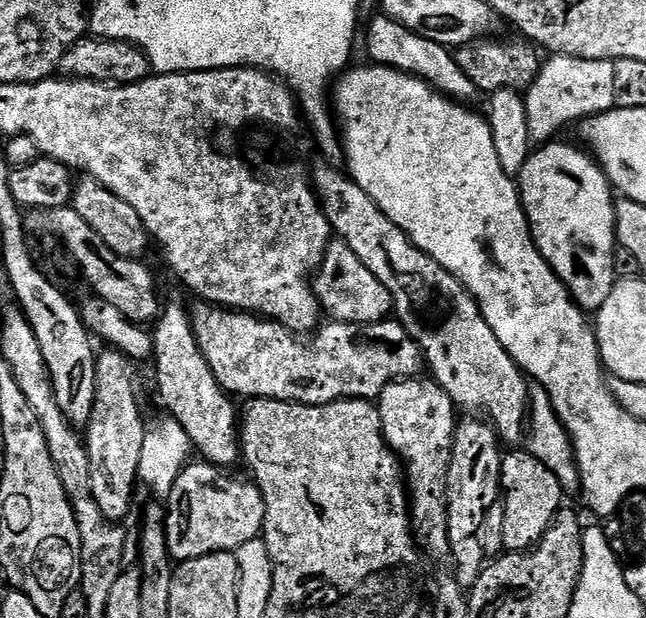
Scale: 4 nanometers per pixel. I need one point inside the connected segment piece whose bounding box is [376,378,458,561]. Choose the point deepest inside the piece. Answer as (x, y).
(418, 418)

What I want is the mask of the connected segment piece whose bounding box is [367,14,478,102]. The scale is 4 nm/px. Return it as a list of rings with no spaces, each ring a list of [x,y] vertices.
[[[377,14],[368,24],[368,60],[373,64],[384,64],[387,68],[396,68],[418,76],[432,85],[437,92],[457,101],[468,102],[472,95],[477,95],[478,85],[467,71],[460,69],[460,64],[451,56],[445,45],[434,42],[414,30],[399,24],[394,18]]]

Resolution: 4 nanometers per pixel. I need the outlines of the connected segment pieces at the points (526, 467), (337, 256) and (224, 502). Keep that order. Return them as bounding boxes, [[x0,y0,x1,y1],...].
[[500,450,566,552],[314,242,393,324],[167,463,264,562]]

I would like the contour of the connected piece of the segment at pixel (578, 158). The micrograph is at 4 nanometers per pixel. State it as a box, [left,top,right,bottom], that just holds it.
[518,143,618,310]

